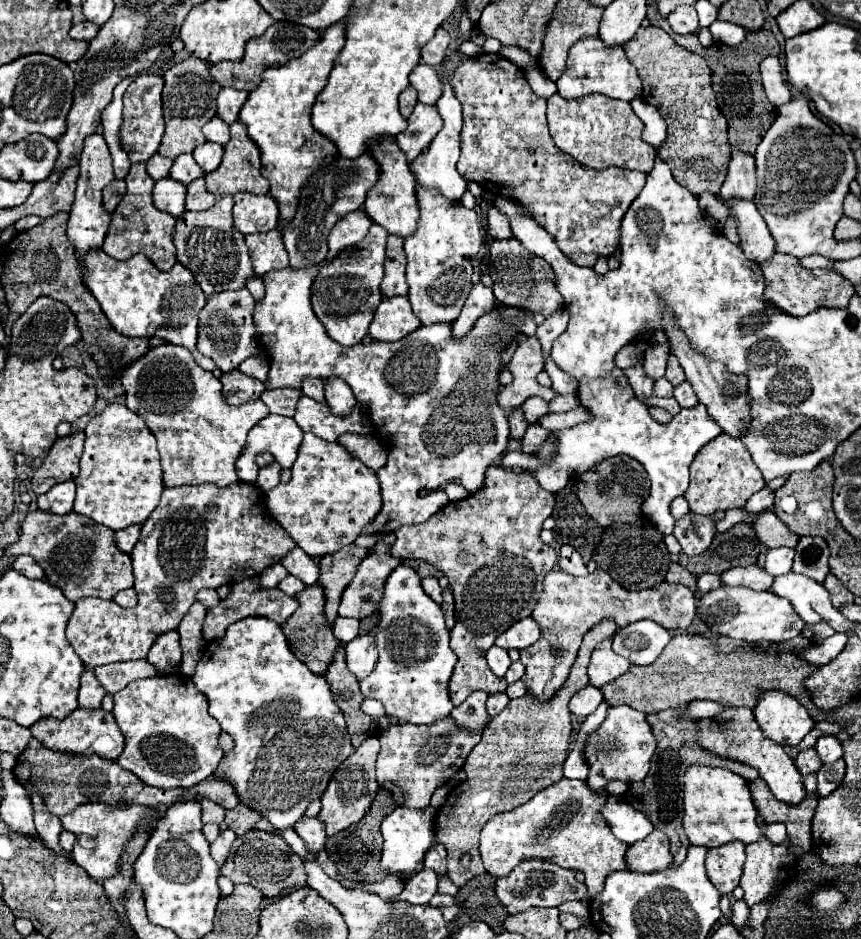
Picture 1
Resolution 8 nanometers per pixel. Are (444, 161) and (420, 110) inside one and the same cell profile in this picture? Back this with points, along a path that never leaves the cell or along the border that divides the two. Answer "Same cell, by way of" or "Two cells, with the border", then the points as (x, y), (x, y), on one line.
Two cells, with the border (409, 164), (413, 163), (426, 151), (429, 144), (431, 144), (443, 127), (443, 119), (435, 105)

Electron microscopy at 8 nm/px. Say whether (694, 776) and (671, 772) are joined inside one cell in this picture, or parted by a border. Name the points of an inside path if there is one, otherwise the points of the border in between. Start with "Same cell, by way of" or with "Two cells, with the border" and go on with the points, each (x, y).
Two cells, with the border (692, 845), (685, 834), (682, 823), (684, 816), (682, 777), (684, 777), (685, 770), (695, 764), (726, 768), (742, 776), (750, 783)

